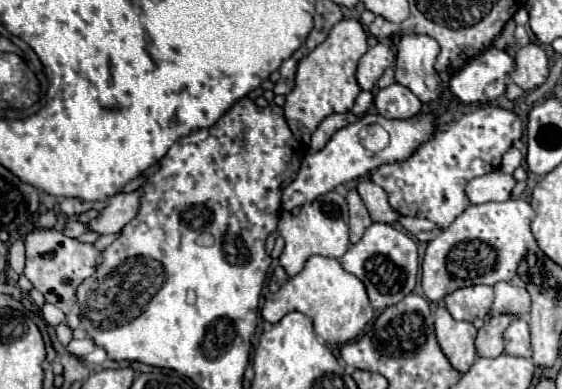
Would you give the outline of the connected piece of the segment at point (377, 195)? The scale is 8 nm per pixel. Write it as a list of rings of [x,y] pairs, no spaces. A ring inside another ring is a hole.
[[[362,179],[362,181],[358,181],[356,191],[362,197],[372,221],[380,221],[380,223],[396,223],[398,221],[400,215],[390,207],[382,187],[372,183],[370,179]]]

